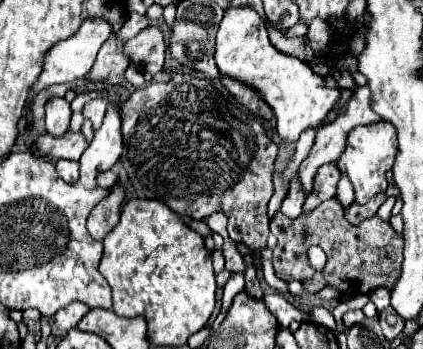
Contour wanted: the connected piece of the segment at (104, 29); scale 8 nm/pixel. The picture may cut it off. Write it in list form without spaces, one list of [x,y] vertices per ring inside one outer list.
[[[86,18],[84,24],[80,26],[80,30],[78,30],[74,36],[70,36],[70,38],[58,42],[54,48],[48,50],[48,54],[46,54],[46,58],[44,58],[44,70],[42,70],[38,82],[32,86],[30,98],[32,98],[36,92],[40,92],[42,88],[48,88],[48,86],[52,86],[52,84],[66,82],[66,78],[74,78],[74,80],[84,78],[84,76],[90,72],[92,64],[94,64],[94,58],[96,58],[96,54],[98,54],[98,48],[100,48],[108,38],[110,38],[110,24],[106,24],[106,20],[90,20],[90,18]]]

